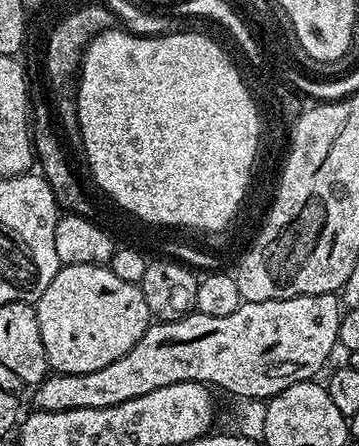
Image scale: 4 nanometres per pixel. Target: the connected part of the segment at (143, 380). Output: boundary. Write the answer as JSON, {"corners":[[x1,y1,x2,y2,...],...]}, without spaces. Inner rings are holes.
{"corners":[[311,294,310,296,296,296,295,298,272,300,271,302,251,302,250,304,243,302,239,306,239,310,235,310,235,314,227,314,227,318,211,318,211,314,194,311,178,320,153,322,143,334,143,338,139,338,139,342,135,342,135,346,131,346,131,350,127,350,127,354,123,354,123,358,115,358,115,362,111,362,111,366,103,366,103,370,91,370,91,374,63,374,59,372,46,376,41,384,36,385,34,392,37,393,34,394,33,400,37,404,34,405,42,412,99,410,107,406,119,406,119,402,131,402,131,398,139,398,139,394,151,394,151,390,159,390,159,386,171,386,175,382,187,382,188,380,196,384,212,386,214,389,222,388,223,391,230,392,233,398,268,401,270,396,278,396,283,390,287,390,287,386,295,386,299,382,313,380,316,377,316,372,328,362,333,348,338,347,337,335,339,334,342,311,342,301,336,295]]}

